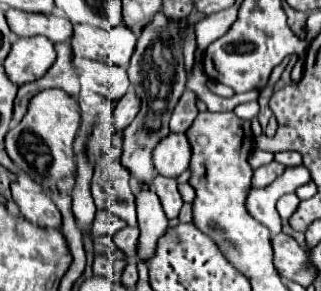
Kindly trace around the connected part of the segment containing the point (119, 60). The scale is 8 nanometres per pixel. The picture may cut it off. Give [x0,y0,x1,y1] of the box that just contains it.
[72,23,136,67]

